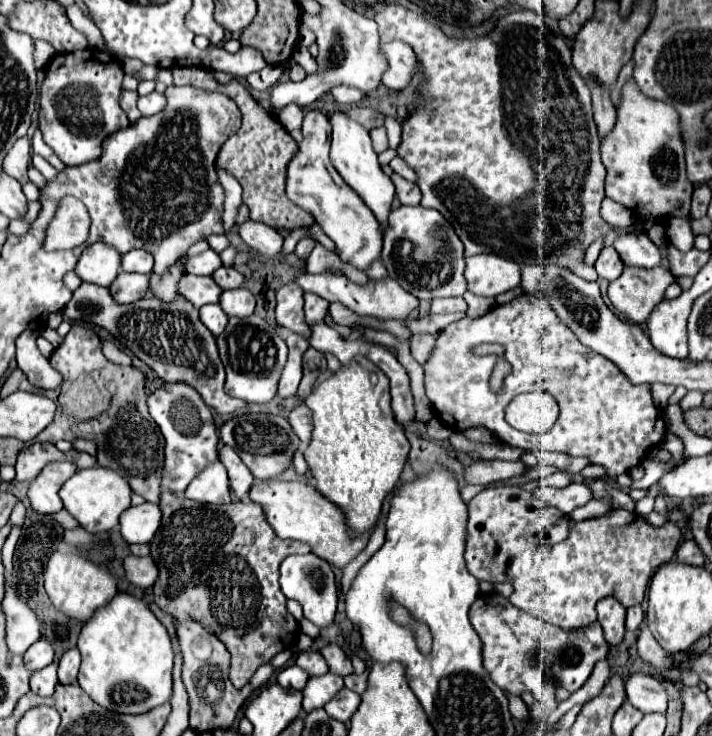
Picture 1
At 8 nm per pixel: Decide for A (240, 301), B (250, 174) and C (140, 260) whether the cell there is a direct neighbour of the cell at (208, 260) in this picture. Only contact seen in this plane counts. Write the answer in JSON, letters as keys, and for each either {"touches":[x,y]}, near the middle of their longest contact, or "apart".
{"A":"apart","B":"apart","C":"apart"}

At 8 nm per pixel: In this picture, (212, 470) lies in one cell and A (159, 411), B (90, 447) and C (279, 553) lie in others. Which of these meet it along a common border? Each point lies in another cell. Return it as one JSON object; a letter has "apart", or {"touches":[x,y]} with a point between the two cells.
{"A":{"touches":[197,474]},"B":"apart","C":{"touches":[205,503]}}

